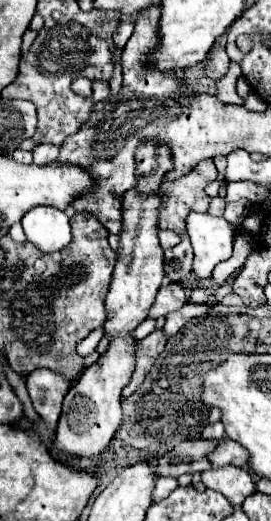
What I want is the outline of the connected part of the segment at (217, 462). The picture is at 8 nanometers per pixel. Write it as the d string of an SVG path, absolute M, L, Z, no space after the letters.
M221 439L219 447L209 455L209 459L211 459L213 467L223 467L223 465L245 467L245 463L249 461L249 453L237 441Z

